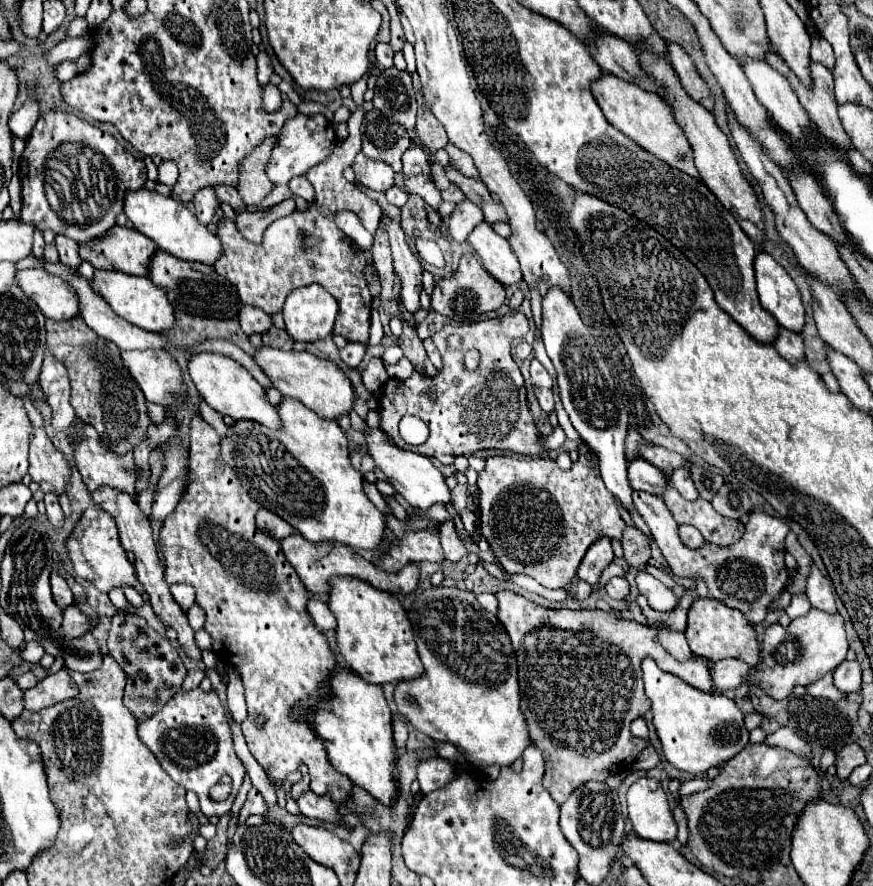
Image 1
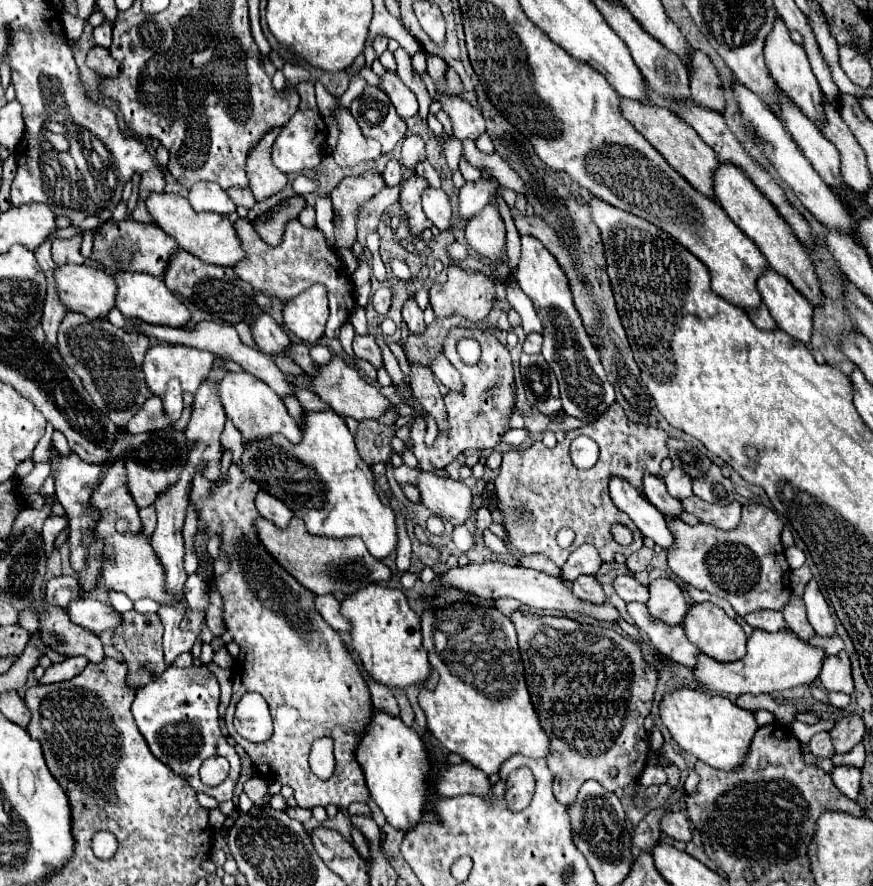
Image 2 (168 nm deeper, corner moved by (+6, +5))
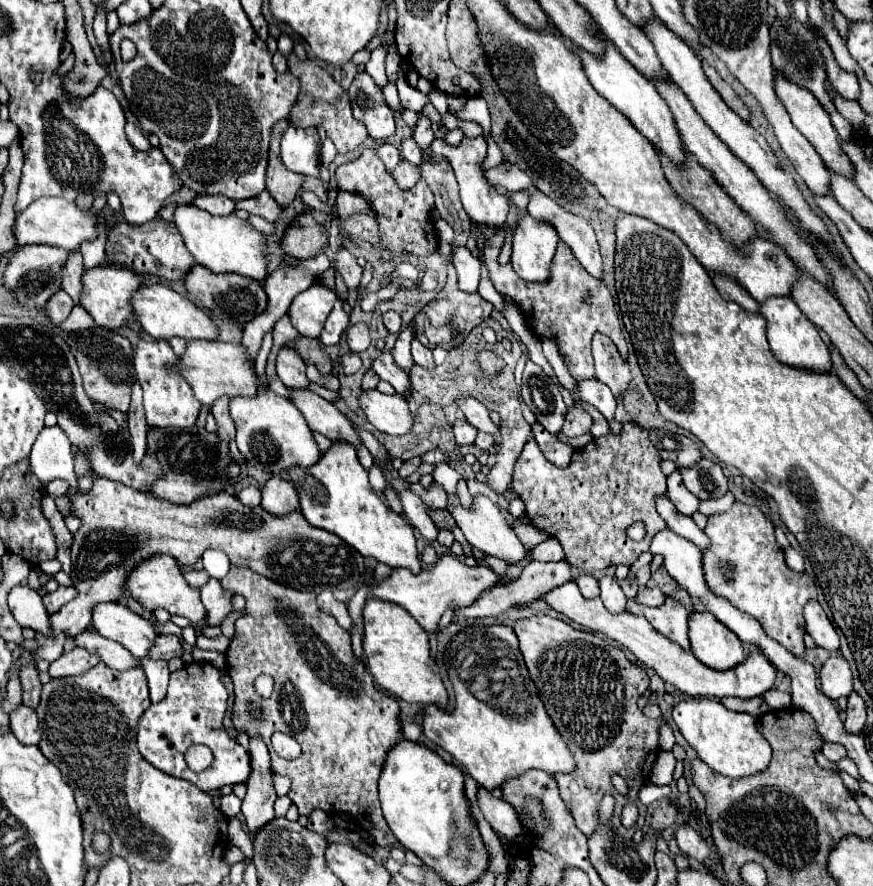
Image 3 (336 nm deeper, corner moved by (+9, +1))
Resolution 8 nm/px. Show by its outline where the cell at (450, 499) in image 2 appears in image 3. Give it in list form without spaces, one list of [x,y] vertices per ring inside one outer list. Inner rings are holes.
[[[478,494],[474,496],[472,500],[472,508],[464,508],[462,504],[456,504],[456,506],[446,506],[448,514],[454,518],[454,522],[458,524],[458,528],[462,528],[466,540],[470,542],[470,546],[482,550],[484,554],[490,554],[490,556],[496,556],[500,560],[506,560],[508,564],[514,564],[518,560],[522,560],[524,556],[528,556],[528,550],[522,546],[522,542],[516,538],[516,534],[512,532],[510,524],[506,522],[506,518],[502,516],[500,508],[486,496]]]

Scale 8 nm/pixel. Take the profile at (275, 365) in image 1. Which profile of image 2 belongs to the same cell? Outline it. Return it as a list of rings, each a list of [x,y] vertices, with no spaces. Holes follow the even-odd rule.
[[[333,356],[333,360],[327,366],[321,366],[321,372],[311,376],[315,392],[321,396],[323,402],[327,402],[339,416],[351,416],[355,420],[365,418],[381,418],[389,408],[391,402],[385,398],[379,388],[371,386],[355,368],[345,364],[339,356]]]

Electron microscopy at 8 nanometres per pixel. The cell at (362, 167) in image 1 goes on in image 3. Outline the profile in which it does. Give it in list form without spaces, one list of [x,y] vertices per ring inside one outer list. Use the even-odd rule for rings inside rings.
[[[296,54],[290,56],[288,60],[288,68],[294,76],[298,76],[302,88],[300,88],[300,94],[298,94],[298,100],[290,112],[290,124],[294,126],[310,126],[314,124],[314,116],[324,116],[322,118],[322,126],[326,128],[326,134],[328,138],[334,142],[338,154],[346,154],[350,150],[356,150],[356,148],[362,148],[364,142],[368,140],[368,132],[364,128],[364,124],[356,122],[354,116],[352,116],[352,110],[350,110],[350,98],[348,94],[334,82],[334,78],[322,68],[318,66],[314,60],[306,60],[306,62],[300,62],[296,58]]]

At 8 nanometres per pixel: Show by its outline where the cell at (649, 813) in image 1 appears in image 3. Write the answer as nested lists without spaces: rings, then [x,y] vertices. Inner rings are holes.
[[[686,822],[686,824],[680,824],[676,830],[674,830],[674,838],[678,842],[678,848],[686,854],[686,856],[692,856],[696,860],[704,860],[708,856],[708,846],[706,842],[700,838],[700,834]]]

